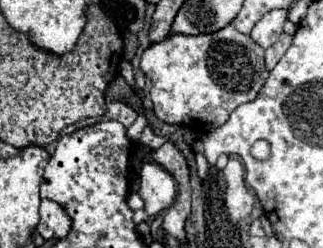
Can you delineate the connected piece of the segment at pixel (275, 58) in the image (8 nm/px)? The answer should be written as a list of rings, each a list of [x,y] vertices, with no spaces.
[[[281,34],[281,38],[273,46],[269,46],[265,50],[265,68],[273,70],[275,64],[281,60],[281,56],[287,52],[289,46],[291,46],[291,36],[289,34]]]

